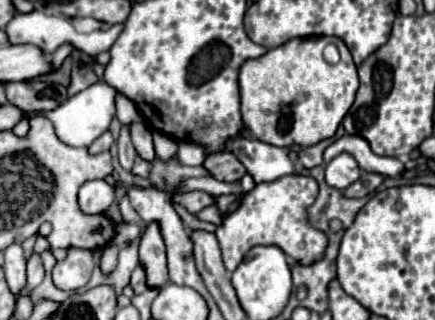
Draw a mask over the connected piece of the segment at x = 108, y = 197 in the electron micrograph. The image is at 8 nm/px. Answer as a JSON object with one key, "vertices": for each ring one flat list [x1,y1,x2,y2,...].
{"vertices":[[90,180,78,192,78,204,84,214,106,214,114,202,114,188,104,180]]}

